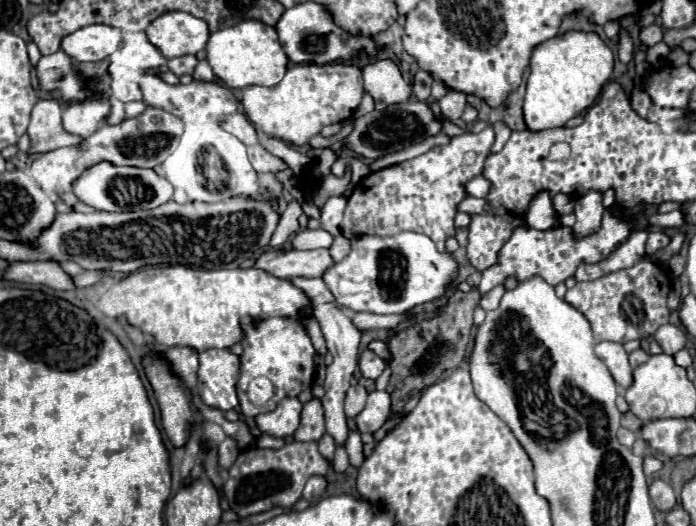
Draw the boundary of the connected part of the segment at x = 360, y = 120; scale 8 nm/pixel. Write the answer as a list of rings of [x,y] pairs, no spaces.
[[[408,99],[404,103],[386,107],[384,111],[372,111],[368,115],[356,117],[354,129],[344,139],[344,145],[350,151],[354,151],[366,159],[378,159],[378,157],[384,157],[388,153],[396,153],[404,147],[410,147],[414,143],[420,143],[426,137],[438,135],[440,129],[442,129],[442,119],[438,119],[424,101]]]

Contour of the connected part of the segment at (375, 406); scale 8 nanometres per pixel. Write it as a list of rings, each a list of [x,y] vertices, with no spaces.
[[[372,391],[364,411],[356,417],[360,433],[378,431],[390,417],[390,395],[386,391]]]

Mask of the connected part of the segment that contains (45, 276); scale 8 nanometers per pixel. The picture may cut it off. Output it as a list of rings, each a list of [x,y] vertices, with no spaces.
[[[16,261],[8,263],[4,271],[6,281],[40,283],[52,289],[74,289],[70,275],[66,275],[58,263],[52,261]]]

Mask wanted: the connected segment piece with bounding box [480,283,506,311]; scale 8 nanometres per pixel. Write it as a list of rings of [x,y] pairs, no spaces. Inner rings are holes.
[[[504,283],[496,285],[496,287],[494,287],[494,289],[488,293],[488,295],[484,295],[484,297],[482,297],[482,301],[480,301],[480,307],[482,307],[484,311],[492,311],[492,309],[496,309],[504,293],[506,293],[506,287],[504,287]]]

